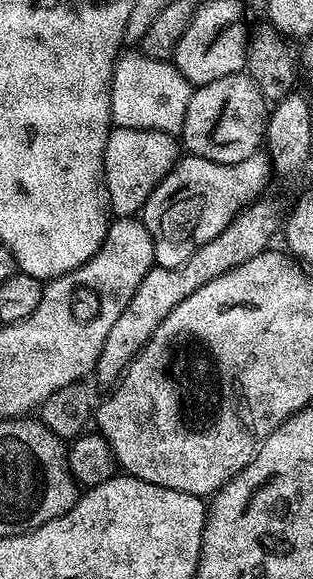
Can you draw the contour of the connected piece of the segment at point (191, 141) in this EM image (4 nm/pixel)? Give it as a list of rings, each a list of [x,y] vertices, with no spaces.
[[[238,73],[219,77],[219,81],[200,84],[194,90],[187,105],[179,139],[190,155],[198,155],[212,163],[238,163],[262,150],[266,142],[266,126],[265,96],[248,74]]]

